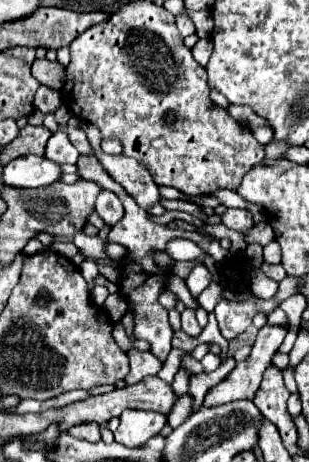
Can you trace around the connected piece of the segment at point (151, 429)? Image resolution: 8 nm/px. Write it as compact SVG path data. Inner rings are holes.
M127 410L119 416L121 424L115 430L115 442L123 446L141 446L151 436L159 434L167 418L151 410Z

